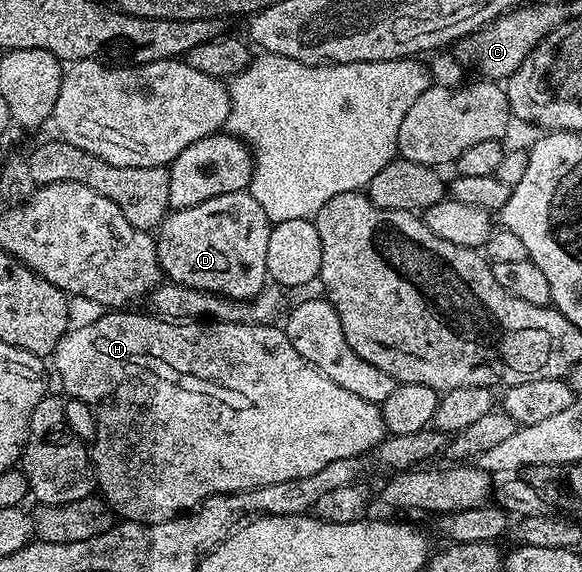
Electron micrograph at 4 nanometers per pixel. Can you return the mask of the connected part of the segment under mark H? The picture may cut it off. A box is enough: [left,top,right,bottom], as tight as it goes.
[53,311,385,524]

